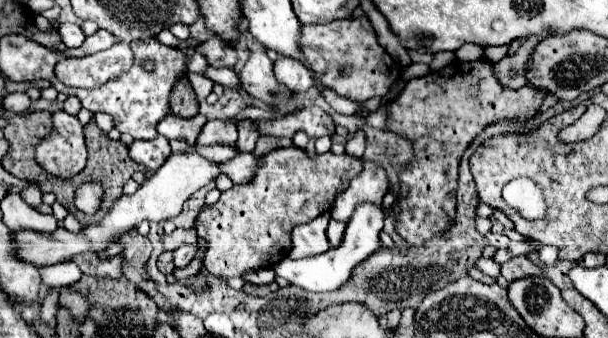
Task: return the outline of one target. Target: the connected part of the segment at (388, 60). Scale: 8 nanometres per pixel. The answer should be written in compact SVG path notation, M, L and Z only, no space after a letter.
M367 17L331 21L325 25L303 25L301 45L305 59L315 71L315 77L321 79L323 85L331 87L337 95L355 101L361 111L365 111L365 101L373 97L385 97L399 79L397 61L379 45Z

